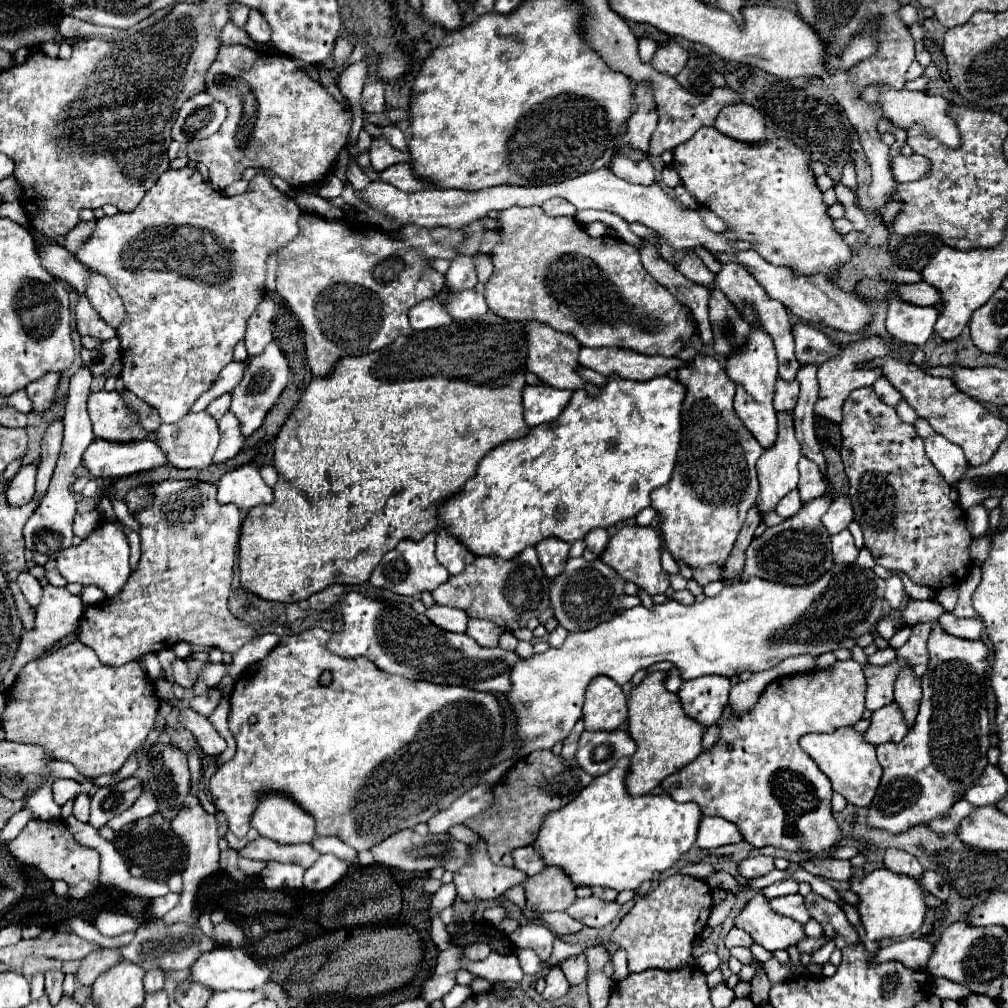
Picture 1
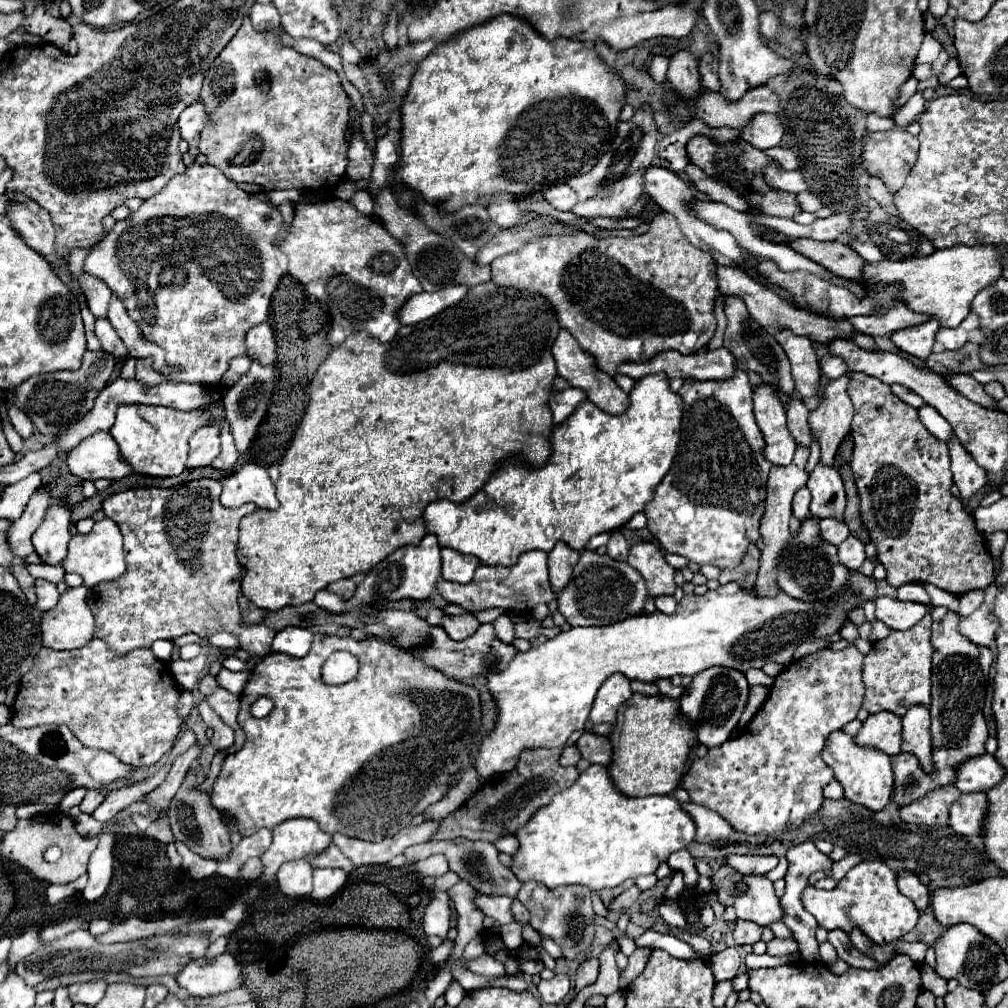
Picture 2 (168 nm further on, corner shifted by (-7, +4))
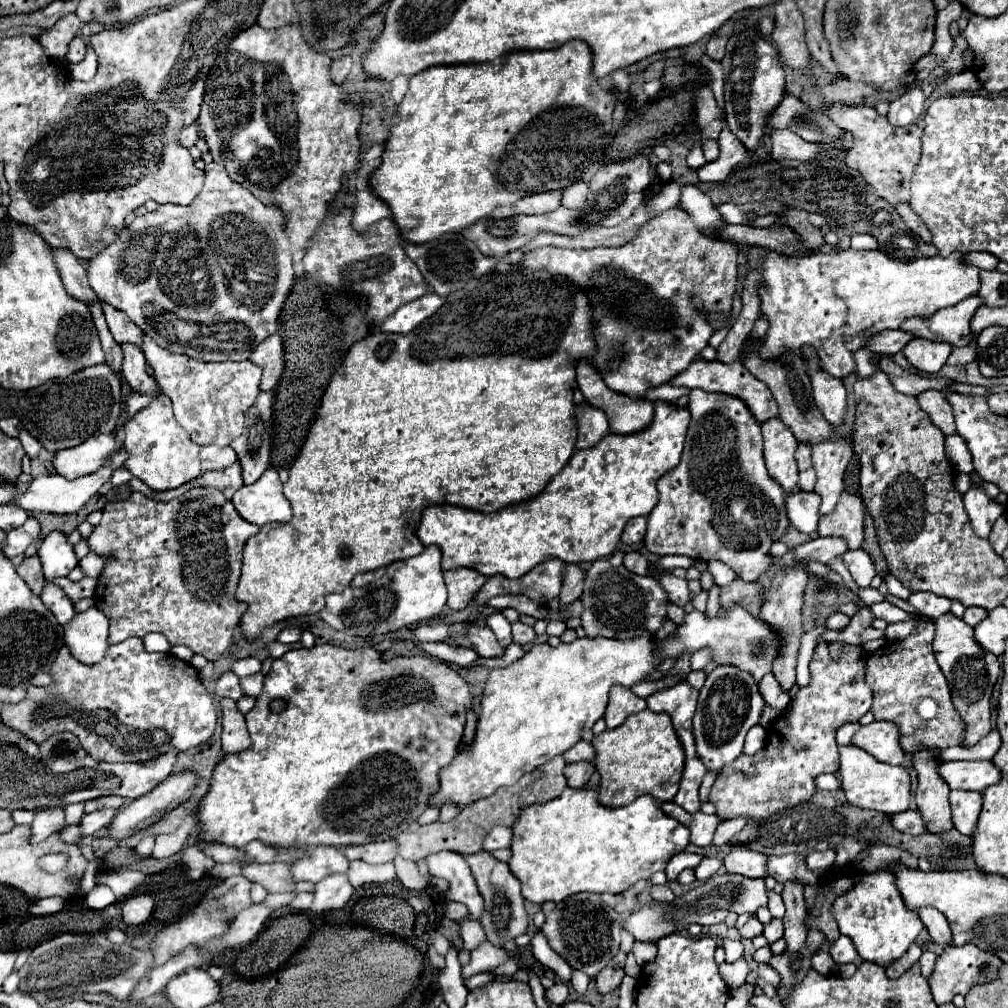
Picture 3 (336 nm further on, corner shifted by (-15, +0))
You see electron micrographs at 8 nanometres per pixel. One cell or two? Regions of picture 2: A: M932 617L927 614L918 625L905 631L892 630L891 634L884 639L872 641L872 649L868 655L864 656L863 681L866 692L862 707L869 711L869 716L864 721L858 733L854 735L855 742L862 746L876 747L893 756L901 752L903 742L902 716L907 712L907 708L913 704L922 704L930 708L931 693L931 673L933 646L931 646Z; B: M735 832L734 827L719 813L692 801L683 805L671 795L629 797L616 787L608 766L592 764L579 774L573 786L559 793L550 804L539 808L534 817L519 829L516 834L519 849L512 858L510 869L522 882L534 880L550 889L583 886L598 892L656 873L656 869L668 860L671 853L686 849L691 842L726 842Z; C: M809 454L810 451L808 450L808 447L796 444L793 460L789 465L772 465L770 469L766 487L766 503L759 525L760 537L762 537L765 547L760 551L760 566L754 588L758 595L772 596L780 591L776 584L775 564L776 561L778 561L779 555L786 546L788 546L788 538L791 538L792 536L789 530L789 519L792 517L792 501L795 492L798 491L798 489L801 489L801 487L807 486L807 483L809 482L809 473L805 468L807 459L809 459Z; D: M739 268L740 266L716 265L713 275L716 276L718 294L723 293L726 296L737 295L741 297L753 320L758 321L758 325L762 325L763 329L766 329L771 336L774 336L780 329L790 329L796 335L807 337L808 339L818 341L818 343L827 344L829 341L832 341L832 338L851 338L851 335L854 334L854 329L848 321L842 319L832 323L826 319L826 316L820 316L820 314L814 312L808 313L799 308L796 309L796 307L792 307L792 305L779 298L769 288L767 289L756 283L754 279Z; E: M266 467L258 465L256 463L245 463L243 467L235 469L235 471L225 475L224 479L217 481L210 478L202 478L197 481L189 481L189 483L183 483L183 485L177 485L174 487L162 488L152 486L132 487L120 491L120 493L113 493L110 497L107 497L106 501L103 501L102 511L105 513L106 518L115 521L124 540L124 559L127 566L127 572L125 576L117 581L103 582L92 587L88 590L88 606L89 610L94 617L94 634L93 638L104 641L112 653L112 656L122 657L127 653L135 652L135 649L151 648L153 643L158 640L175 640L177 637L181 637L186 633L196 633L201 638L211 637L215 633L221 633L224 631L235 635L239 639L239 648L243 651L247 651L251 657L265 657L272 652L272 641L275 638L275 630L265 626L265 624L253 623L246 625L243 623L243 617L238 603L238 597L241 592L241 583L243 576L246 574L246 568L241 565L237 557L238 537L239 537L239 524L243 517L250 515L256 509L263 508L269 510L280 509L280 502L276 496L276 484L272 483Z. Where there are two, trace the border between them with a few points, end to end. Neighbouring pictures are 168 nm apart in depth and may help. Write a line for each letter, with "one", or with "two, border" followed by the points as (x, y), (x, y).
A: two, border (870, 714), (879, 710), (891, 710), (901, 716)
B: two, border (683, 805), (694, 822), (694, 841)
C: one
D: one
E: two, border (221, 481), (219, 499), (224, 506), (235, 507), (250, 502), (258, 507)

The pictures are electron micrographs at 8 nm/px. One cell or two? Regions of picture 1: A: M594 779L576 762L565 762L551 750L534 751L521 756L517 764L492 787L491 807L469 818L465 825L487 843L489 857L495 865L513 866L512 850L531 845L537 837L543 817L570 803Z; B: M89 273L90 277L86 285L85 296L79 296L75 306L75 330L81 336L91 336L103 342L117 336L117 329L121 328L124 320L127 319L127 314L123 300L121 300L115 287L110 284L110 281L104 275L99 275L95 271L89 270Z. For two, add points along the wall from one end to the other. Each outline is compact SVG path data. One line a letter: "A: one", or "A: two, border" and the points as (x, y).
A: one
B: two, border (84, 296), (89, 300), (94, 311), (116, 330)

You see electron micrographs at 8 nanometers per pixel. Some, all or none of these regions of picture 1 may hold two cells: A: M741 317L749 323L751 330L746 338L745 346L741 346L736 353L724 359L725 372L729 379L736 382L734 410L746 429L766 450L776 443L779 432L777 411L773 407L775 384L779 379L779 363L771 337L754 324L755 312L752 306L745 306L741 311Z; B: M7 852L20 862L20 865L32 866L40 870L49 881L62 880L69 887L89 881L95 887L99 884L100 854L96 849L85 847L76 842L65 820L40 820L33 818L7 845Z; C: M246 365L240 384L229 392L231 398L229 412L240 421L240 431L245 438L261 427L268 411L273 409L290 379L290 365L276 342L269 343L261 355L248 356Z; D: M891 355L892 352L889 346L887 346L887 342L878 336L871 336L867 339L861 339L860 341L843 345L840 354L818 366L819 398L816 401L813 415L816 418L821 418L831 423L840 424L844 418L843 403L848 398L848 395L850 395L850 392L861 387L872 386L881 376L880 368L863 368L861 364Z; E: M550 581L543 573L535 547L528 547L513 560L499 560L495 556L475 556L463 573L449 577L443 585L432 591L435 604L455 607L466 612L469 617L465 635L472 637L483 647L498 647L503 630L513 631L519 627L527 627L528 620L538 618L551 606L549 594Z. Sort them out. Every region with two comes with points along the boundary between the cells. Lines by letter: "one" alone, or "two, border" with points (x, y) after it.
A: one
B: one
C: one
D: one
E: two, border (469, 618), (477, 617), (491, 620), (503, 629)

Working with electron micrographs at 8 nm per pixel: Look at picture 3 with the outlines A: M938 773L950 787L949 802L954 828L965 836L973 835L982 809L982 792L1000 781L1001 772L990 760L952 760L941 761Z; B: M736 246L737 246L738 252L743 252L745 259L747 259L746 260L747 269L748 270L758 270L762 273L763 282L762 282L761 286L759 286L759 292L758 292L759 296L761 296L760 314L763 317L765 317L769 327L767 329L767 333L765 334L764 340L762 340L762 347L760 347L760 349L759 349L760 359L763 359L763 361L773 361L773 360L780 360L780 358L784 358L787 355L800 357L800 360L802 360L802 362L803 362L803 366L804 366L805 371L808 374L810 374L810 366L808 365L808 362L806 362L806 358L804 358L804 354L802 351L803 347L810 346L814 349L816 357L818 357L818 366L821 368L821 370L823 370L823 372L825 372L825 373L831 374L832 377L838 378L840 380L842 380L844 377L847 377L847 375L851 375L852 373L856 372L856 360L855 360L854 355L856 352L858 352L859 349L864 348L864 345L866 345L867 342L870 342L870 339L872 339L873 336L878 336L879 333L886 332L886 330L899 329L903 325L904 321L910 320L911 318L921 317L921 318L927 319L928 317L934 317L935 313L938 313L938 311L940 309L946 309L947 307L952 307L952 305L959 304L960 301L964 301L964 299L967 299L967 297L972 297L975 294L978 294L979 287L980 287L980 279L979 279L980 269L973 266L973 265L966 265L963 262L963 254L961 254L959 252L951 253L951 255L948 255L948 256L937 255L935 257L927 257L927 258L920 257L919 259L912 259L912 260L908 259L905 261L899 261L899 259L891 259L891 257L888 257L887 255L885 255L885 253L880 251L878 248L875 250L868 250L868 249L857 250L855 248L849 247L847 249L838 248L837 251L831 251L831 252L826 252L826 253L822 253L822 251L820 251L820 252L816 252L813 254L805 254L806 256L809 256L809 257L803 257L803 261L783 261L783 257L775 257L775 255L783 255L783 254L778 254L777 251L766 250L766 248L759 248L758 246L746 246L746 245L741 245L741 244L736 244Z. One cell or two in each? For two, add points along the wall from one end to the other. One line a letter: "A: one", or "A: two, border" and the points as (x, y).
A: two, border (950, 790), (965, 788), (981, 792)
B: one

